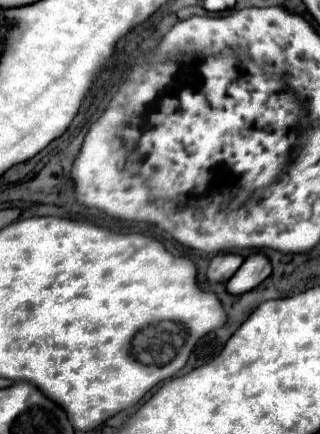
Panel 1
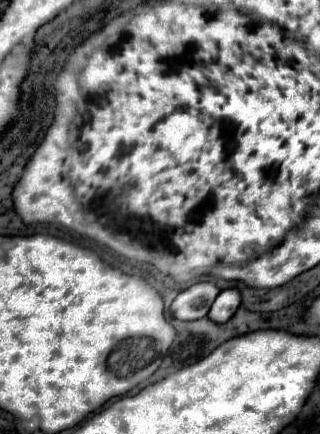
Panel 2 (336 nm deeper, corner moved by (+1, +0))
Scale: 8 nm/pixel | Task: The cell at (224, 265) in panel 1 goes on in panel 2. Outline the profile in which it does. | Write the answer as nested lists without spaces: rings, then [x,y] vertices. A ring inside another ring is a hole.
[[[197,283],[181,291],[171,303],[171,313],[179,321],[195,321],[207,317],[219,289],[213,283]]]

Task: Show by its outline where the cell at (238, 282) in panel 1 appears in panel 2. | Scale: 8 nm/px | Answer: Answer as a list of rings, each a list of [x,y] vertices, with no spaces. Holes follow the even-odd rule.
[[[225,289],[225,291],[221,291],[221,293],[217,295],[217,299],[213,301],[211,311],[209,311],[207,317],[209,317],[213,323],[227,323],[227,321],[235,315],[235,311],[237,311],[239,305],[241,305],[239,291],[237,291],[237,289]]]

